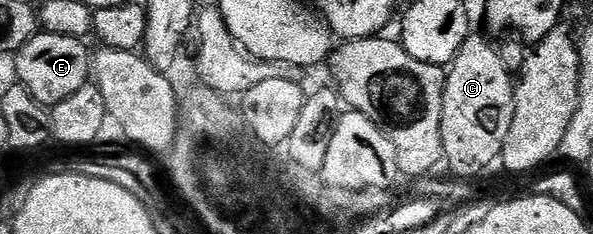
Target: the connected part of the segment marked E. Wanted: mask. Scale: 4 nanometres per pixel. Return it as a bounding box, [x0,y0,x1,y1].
[16,31,91,106]

